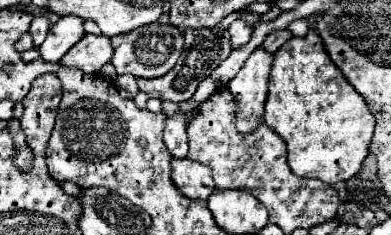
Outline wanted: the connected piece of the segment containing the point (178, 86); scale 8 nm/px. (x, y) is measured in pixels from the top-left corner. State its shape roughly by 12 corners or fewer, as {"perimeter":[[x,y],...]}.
{"perimeter":[[187,30],[181,64],[153,80],[149,98],[185,102],[231,54],[225,36]]}

